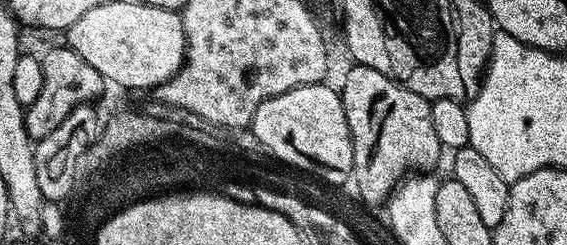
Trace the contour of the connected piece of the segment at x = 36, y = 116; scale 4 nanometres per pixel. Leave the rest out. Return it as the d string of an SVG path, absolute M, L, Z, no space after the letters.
M62 47L62 49L53 49L49 54L41 57L41 66L43 67L43 91L39 91L39 99L31 103L25 109L25 126L30 137L34 142L42 141L51 131L71 115L80 105L87 105L96 102L96 97L107 88L107 82L87 59L83 59L73 49Z

